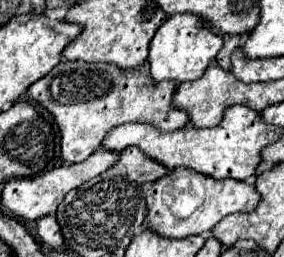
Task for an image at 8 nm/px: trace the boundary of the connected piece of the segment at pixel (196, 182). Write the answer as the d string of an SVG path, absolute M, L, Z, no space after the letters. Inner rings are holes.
M173 168L163 178L143 184L141 190L147 202L147 216L143 228L171 240L189 238L195 234L207 234L225 216L237 212L247 214L259 202L259 194L251 184L239 180L205 178L203 174L197 174L191 168Z

